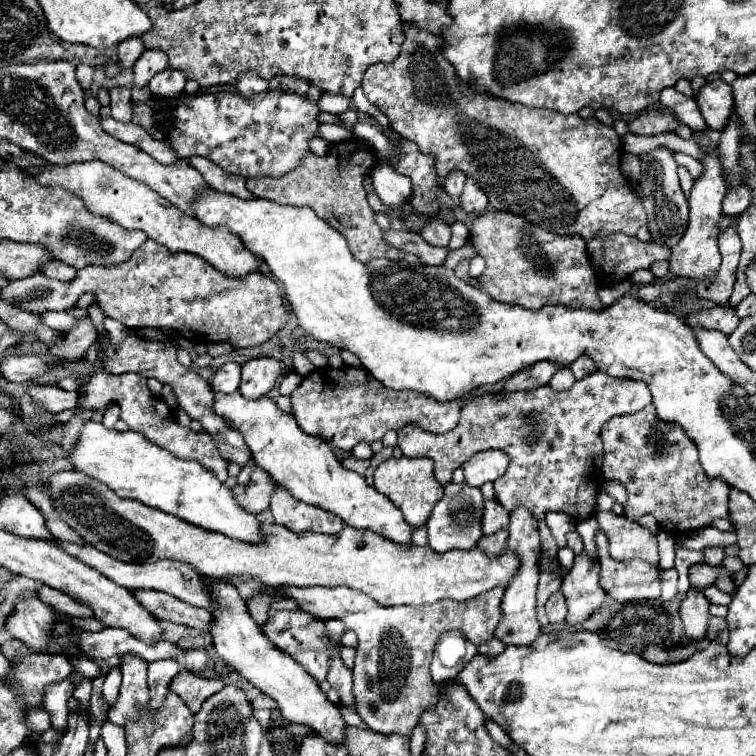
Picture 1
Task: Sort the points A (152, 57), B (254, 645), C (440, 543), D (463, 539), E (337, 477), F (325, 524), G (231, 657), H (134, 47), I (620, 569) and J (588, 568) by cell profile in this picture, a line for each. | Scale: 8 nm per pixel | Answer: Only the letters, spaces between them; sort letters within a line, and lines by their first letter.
A
B G
C D
E
F
H
I
J

